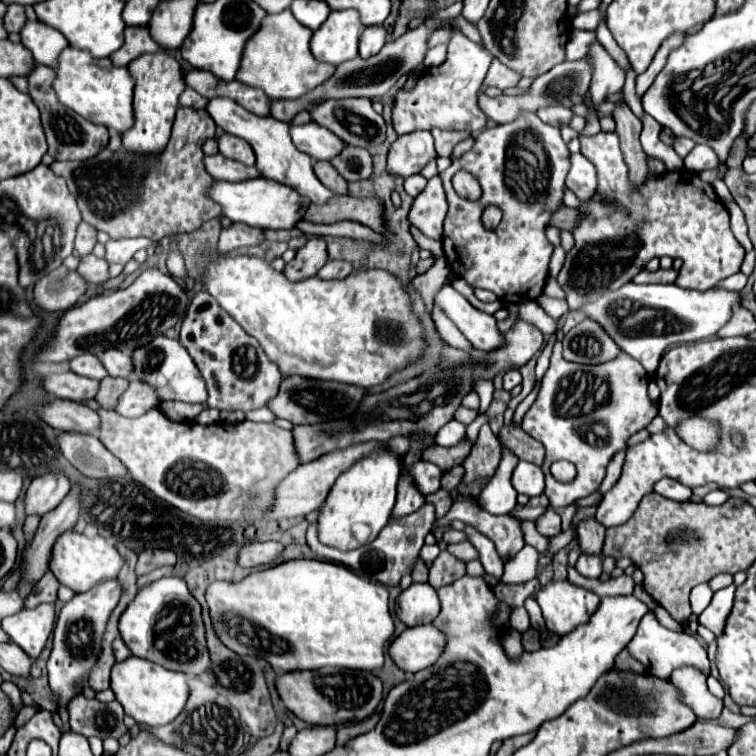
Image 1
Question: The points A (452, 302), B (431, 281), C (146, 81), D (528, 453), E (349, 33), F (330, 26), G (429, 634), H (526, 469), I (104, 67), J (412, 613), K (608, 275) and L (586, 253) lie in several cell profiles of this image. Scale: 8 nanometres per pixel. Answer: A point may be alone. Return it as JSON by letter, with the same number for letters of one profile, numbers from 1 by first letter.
{"A":1,"B":2,"C":3,"D":4,"E":5,"F":5,"G":6,"H":7,"I":8,"J":9,"K":10,"L":10}

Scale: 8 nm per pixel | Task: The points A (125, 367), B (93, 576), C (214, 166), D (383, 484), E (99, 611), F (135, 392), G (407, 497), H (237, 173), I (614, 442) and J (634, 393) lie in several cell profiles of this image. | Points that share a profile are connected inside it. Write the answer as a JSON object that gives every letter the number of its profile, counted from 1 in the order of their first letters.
{"A":1,"B":2,"C":3,"D":4,"E":5,"F":6,"G":7,"H":3,"I":8,"J":8}

